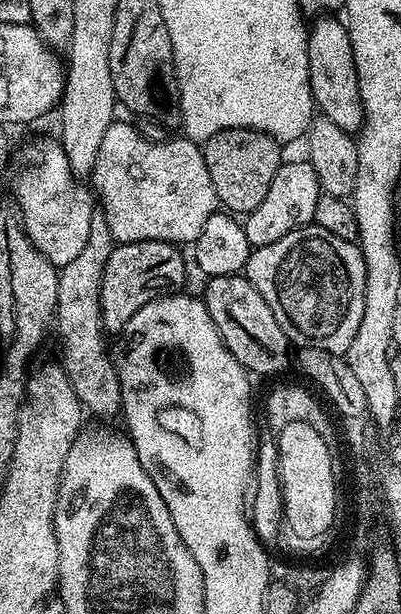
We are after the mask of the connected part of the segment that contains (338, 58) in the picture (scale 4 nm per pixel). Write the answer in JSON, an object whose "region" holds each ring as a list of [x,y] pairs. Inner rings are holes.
{"region":[[[321,17],[308,28],[309,80],[316,110],[324,118],[335,121],[339,129],[350,133],[360,132],[363,105],[359,97],[359,77],[355,69],[355,53],[351,49],[348,26],[337,17]]]}

